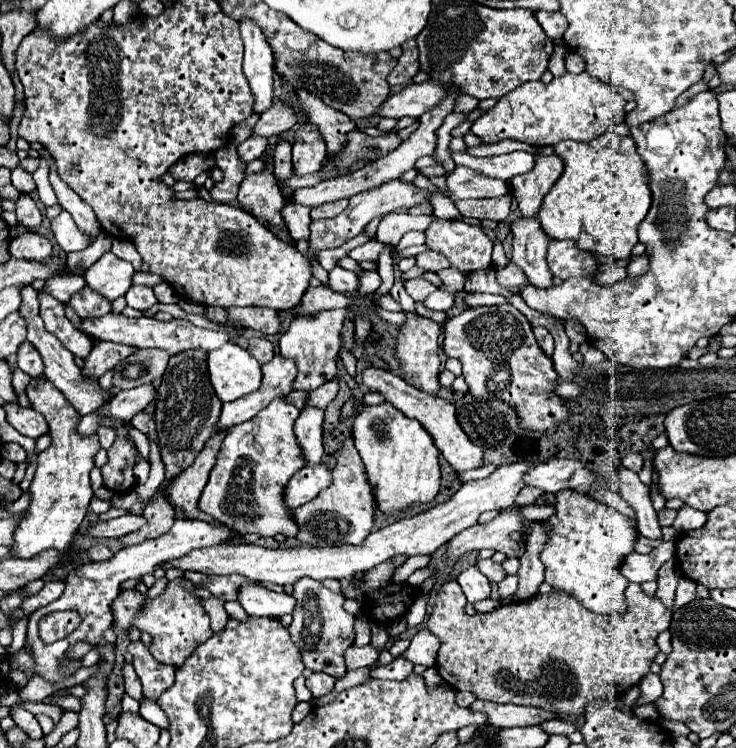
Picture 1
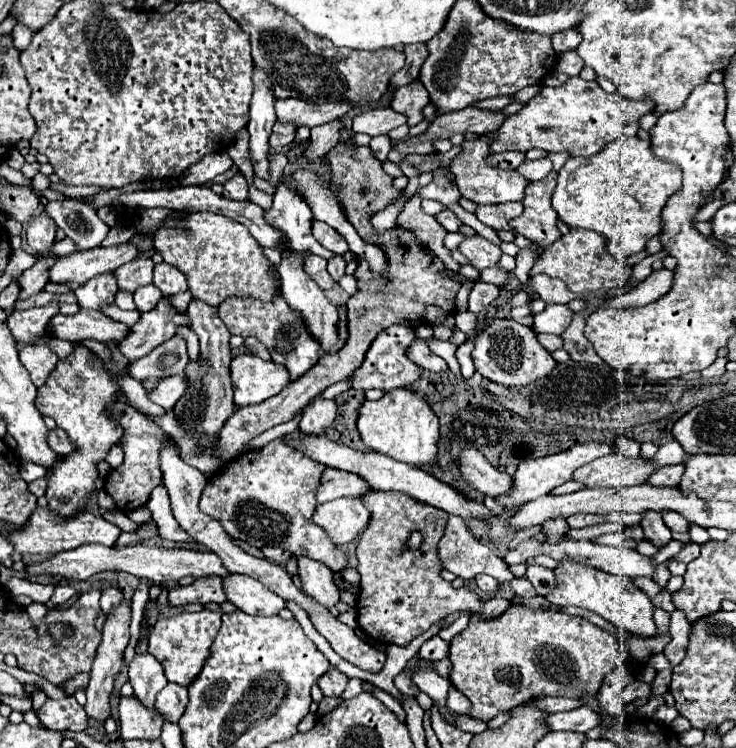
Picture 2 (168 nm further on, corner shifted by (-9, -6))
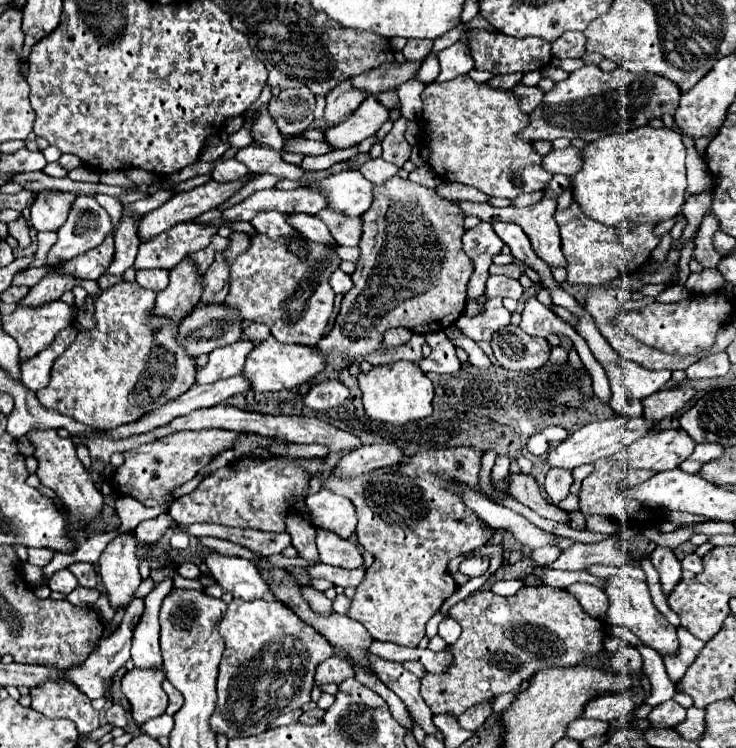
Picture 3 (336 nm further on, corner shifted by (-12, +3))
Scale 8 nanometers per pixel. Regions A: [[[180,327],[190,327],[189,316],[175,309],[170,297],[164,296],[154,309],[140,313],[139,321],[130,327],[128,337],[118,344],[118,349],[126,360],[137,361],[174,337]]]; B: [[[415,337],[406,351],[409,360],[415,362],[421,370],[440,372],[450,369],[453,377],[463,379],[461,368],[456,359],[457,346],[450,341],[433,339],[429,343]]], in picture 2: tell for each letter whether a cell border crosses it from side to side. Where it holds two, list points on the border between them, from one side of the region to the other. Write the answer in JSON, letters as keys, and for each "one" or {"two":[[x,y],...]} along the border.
{"A":"one","B":{"two":[[428,343],[427,345],[430,350],[440,356],[448,368]]}}

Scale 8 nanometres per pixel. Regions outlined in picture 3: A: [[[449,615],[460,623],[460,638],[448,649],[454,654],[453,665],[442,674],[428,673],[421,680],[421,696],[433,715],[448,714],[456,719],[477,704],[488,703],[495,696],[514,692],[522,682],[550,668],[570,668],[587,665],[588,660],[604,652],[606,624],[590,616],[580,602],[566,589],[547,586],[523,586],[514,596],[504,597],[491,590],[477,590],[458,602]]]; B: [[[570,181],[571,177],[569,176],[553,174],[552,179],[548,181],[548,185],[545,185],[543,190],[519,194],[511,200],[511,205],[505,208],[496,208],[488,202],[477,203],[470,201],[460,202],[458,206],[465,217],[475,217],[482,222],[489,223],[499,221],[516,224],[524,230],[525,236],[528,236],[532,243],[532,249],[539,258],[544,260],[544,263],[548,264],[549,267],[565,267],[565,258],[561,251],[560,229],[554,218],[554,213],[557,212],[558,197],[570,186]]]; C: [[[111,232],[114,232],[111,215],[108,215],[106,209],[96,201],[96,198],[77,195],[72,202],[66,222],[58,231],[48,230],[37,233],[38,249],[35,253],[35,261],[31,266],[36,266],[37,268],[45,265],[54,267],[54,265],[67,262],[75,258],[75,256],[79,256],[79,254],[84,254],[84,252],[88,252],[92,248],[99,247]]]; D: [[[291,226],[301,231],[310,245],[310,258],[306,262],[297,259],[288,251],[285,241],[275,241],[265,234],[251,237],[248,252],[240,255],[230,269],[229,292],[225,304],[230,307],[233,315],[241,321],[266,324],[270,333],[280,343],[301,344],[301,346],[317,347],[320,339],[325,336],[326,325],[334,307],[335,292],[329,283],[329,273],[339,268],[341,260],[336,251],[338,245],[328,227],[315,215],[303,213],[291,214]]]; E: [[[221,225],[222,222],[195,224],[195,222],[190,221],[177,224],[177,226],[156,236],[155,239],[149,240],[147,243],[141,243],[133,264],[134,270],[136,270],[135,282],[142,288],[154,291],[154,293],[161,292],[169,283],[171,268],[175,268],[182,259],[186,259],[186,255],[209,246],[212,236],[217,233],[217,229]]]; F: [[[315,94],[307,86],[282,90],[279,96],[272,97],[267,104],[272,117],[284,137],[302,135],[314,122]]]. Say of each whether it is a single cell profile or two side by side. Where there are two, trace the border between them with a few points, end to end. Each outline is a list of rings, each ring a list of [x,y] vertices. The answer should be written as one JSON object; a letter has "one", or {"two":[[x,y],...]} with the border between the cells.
{"A":"one","B":{"two":[[541,190],[540,198],[532,205],[521,207],[510,205]]},"C":{"two":[[57,231],[57,239],[47,252],[46,264]]},"D":{"two":[[307,240],[310,239],[315,243],[320,243],[329,249],[335,250]]},"E":{"two":[[136,271],[150,268],[164,268],[168,271]]},"F":"one"}

